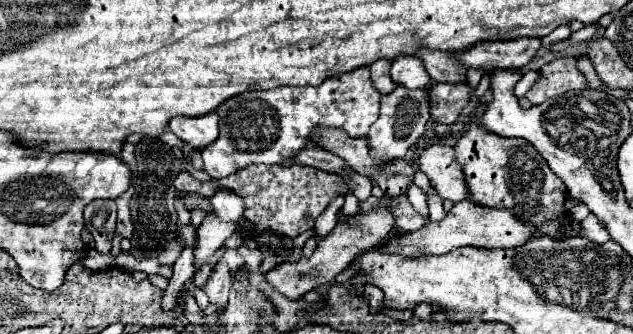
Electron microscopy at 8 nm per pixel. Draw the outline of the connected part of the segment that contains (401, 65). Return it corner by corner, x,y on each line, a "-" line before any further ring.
398,56
392,62
392,80
394,84
404,84
406,88
424,88
430,84
422,62
414,56

